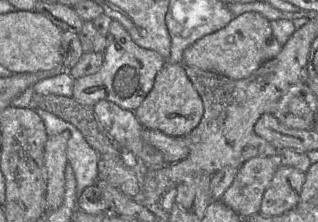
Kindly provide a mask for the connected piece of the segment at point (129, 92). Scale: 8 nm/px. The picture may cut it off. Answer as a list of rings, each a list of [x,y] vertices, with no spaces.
[[[112,20],[102,66],[96,73],[74,80],[72,97],[89,108],[100,100],[107,100],[125,110],[135,111],[152,90],[155,77],[166,62],[159,53],[134,43],[126,29]]]

